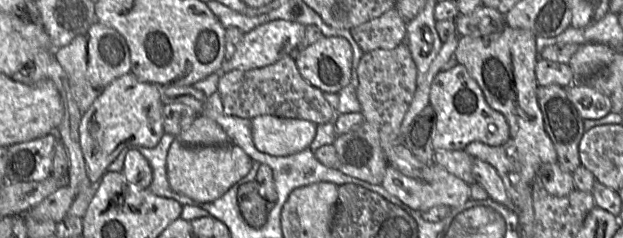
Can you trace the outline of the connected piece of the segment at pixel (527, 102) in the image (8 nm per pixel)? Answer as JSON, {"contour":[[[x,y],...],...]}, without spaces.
{"contour":[[[506,25],[503,30],[489,35],[459,37],[453,55],[477,82],[489,106],[502,113],[509,125],[509,137],[502,145],[490,146],[474,141],[469,143],[464,151],[497,170],[515,211],[521,207],[522,201],[526,200],[526,190],[532,187],[540,166],[557,162],[557,152],[545,131],[537,100],[536,90],[539,84],[535,74],[538,60],[536,38],[530,30]]]}

